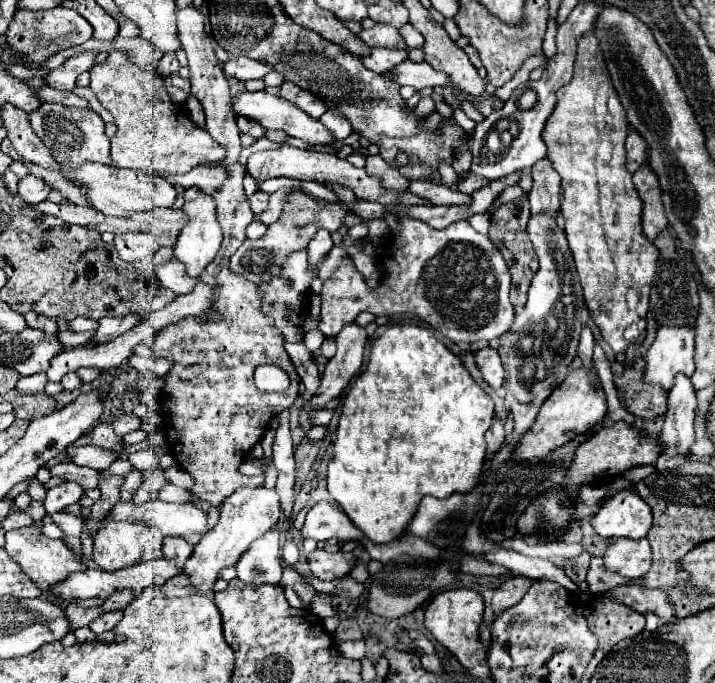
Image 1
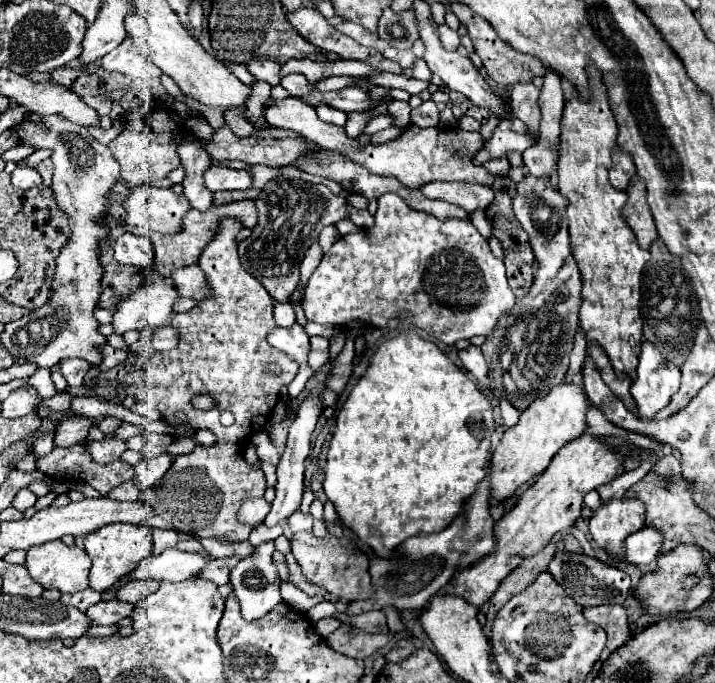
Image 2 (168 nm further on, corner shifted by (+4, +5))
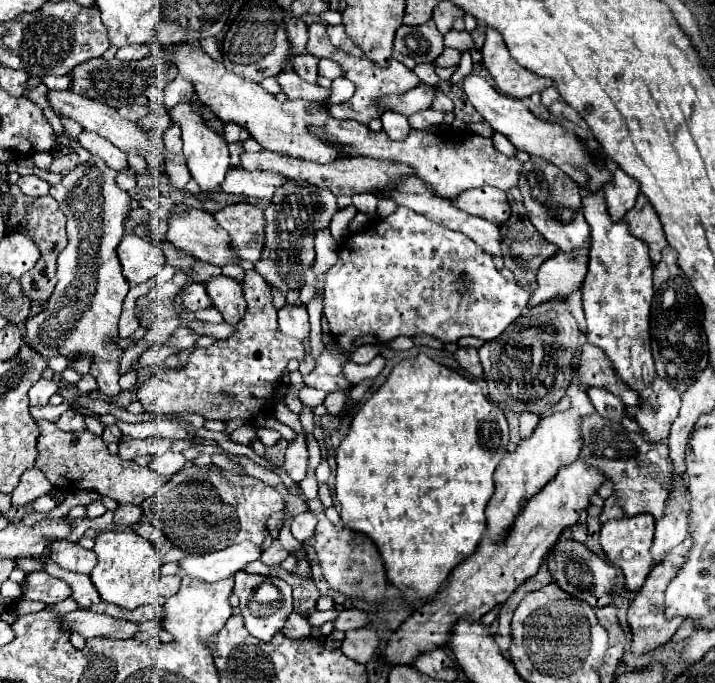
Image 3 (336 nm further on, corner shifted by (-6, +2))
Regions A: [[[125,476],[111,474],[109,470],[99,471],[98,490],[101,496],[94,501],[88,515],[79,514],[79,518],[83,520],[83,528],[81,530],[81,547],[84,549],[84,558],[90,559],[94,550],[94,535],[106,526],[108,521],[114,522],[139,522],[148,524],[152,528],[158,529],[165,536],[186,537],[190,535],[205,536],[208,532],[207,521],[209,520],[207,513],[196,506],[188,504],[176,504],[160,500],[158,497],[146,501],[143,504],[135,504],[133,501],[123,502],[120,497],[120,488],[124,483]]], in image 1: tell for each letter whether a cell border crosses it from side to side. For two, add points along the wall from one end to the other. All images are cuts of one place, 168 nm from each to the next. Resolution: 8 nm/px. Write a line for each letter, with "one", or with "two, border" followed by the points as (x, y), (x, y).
A: two, border (120, 500), (92, 528), (87, 525), (89, 521), (88, 515)

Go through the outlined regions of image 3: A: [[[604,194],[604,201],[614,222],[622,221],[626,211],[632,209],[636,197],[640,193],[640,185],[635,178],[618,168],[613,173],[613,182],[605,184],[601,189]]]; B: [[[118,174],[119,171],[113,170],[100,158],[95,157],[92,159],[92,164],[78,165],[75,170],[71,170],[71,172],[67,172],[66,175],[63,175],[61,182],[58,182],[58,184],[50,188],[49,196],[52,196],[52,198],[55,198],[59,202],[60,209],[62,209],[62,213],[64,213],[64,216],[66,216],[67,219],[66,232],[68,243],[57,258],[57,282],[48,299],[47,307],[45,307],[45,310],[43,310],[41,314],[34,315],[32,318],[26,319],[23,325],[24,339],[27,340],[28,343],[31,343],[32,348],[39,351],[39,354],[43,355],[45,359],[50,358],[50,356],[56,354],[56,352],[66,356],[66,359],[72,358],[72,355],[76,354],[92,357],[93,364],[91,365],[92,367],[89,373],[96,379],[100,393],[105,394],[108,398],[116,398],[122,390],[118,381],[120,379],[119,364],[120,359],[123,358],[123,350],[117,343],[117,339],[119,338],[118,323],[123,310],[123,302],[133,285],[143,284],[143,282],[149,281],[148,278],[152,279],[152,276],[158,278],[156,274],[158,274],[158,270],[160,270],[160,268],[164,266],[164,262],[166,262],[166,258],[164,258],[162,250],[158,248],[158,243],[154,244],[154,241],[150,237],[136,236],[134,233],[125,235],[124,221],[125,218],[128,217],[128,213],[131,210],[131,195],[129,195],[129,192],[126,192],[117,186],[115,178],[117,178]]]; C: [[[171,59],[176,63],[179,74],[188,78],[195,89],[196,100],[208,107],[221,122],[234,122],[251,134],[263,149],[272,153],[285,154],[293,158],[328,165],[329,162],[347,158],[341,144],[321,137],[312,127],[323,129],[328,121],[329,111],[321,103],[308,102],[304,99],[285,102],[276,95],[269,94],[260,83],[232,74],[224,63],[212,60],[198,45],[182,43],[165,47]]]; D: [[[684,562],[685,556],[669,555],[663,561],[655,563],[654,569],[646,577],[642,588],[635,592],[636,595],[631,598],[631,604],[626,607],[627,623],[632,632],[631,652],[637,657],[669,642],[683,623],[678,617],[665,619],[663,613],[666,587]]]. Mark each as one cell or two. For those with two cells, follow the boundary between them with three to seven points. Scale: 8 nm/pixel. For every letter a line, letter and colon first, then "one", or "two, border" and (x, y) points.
A: one
B: two, border (124, 234), (117, 243), (115, 252), (121, 274), (131, 286)
C: one
D: one

